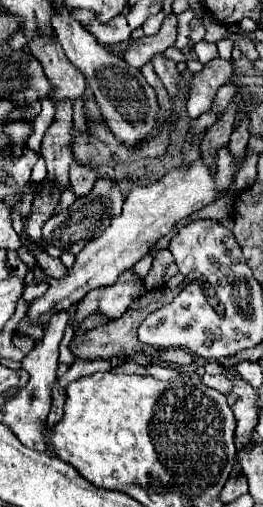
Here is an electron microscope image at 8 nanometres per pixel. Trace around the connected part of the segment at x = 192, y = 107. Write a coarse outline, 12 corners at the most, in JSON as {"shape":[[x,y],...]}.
{"shape":[[215,58],[195,74],[187,112],[211,110],[231,78],[231,62]]}

